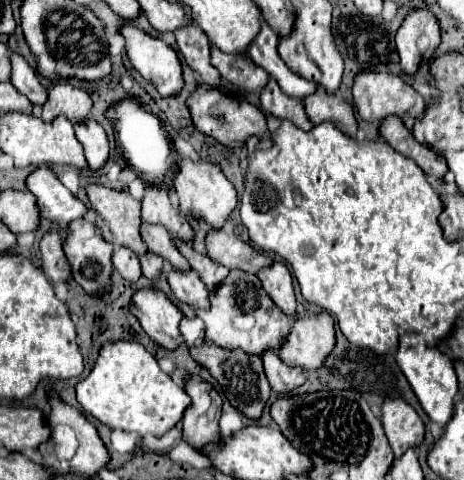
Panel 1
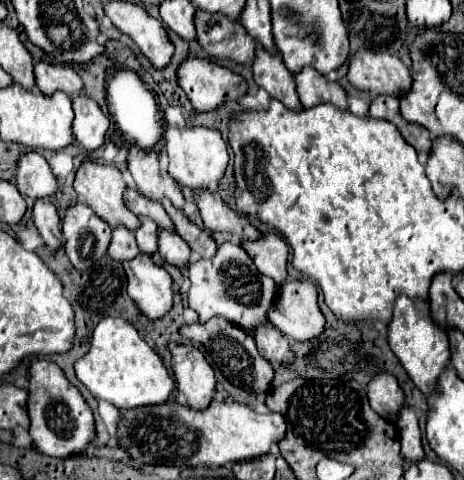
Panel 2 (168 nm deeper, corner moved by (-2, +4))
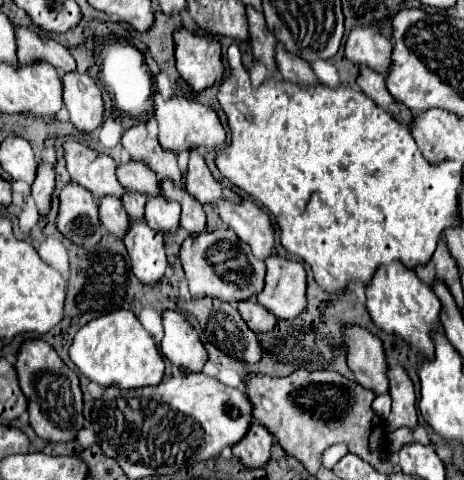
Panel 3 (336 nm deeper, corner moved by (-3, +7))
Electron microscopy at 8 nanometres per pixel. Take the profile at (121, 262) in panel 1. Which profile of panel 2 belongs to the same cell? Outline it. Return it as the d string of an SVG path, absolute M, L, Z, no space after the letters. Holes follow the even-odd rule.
M122 225L114 227L112 229L112 241L108 247L108 255L116 261L128 261L128 259L134 259L138 253L140 251L138 251L136 239L134 239L134 233Z

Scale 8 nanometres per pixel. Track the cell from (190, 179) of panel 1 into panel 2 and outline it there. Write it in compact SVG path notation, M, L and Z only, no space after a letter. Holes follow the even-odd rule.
M166 127L164 131L164 145L168 149L170 165L168 173L182 185L190 189L216 189L224 169L228 165L228 151L226 141L216 129L208 127Z

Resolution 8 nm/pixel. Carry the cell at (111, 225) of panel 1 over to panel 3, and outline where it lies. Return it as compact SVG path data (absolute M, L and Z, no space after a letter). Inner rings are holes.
M75 140L65 144L65 160L69 176L75 184L89 188L95 198L101 196L123 196L123 188L115 178L117 162L111 156L99 154L89 146L83 146Z

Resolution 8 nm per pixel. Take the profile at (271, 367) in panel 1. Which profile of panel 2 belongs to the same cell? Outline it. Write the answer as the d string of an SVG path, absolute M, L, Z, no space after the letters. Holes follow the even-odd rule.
M266 321L256 325L252 335L256 341L258 353L270 359L270 363L288 363L288 359L292 359L290 341L276 327L272 327L272 323Z

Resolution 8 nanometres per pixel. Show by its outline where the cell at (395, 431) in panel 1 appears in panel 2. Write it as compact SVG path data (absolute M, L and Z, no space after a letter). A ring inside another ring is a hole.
M390 373L374 375L372 381L368 383L368 399L378 415L398 421L398 411L404 405L404 393L398 387L394 375Z

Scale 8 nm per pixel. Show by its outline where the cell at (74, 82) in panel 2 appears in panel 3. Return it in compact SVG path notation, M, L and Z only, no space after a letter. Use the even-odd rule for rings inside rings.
M17 28L17 58L21 64L39 64L47 62L57 68L59 74L75 72L75 58L69 50L45 34L35 34L29 28Z

